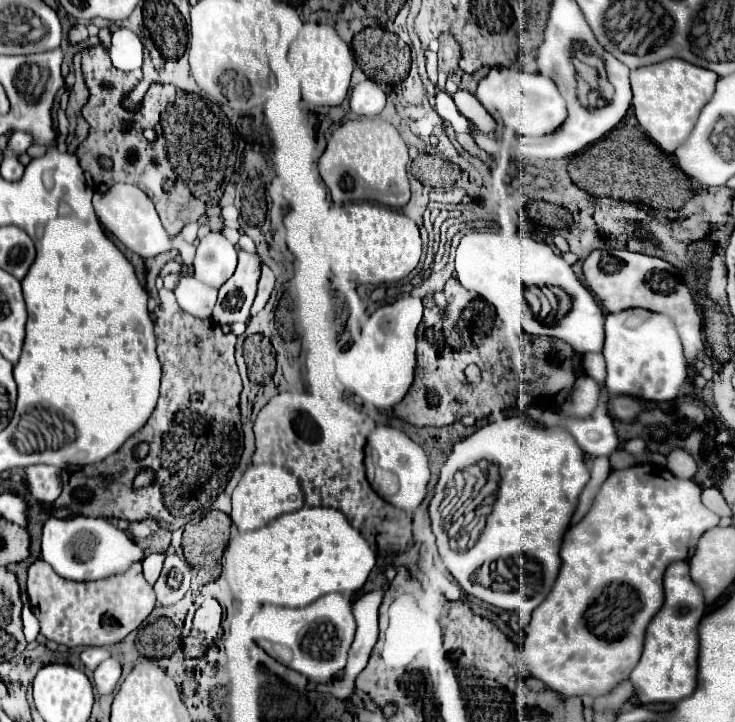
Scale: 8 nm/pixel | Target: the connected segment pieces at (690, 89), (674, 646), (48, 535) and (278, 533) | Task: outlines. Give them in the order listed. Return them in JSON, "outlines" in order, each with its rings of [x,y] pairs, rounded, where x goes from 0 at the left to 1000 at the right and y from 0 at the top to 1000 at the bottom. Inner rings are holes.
{"outlines":[[[[924,80],[859,97],[861,150],[869,175],[905,211],[918,211],[937,191],[954,150],[967,139],[967,130],[973,127],[973,114],[973,100],[951,94]]],[[[916,778],[905,789],[905,837],[880,867],[875,906],[859,931],[861,953],[875,961],[867,964],[872,975],[910,972],[918,975],[943,961],[948,950],[948,906],[951,881],[948,867],[959,850],[954,814],[940,803],[935,778]]],[[[102,715],[91,720],[64,717],[59,729],[59,773],[91,803],[140,803],[146,798],[170,795],[181,781],[197,776],[197,762],[181,751],[167,734],[140,717]]],[[[412,701],[404,709],[385,712],[369,720],[363,729],[341,737],[331,737],[317,745],[306,762],[306,776],[312,778],[312,809],[325,817],[333,817],[339,828],[347,828],[355,837],[374,839],[418,839],[439,823],[448,820],[486,820],[497,809],[505,787],[513,773],[499,748],[472,723],[472,717],[453,704],[420,704]]]]}

